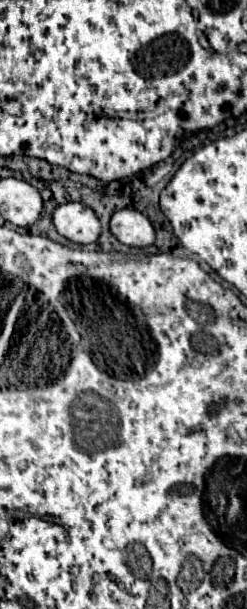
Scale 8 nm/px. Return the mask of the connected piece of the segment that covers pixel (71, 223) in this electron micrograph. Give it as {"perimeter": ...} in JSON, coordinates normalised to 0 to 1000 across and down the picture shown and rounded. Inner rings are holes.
{"perimeter":[[[283,330],[227,340],[211,363],[251,389],[324,402],[397,396],[413,383],[397,353],[356,337],[316,333],[316,330]]]}

